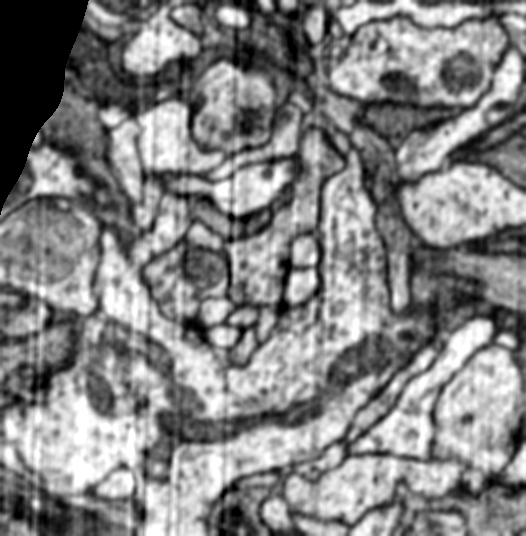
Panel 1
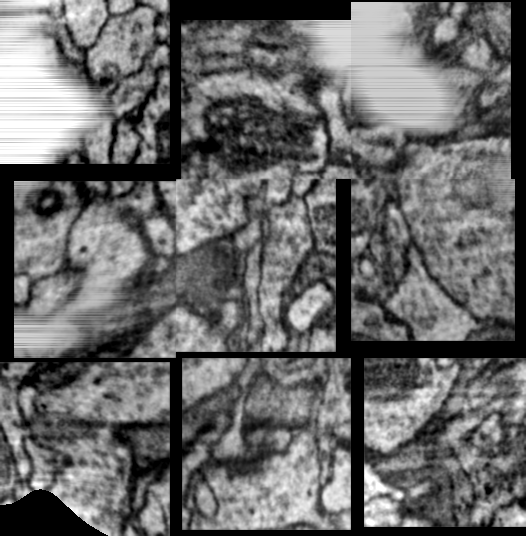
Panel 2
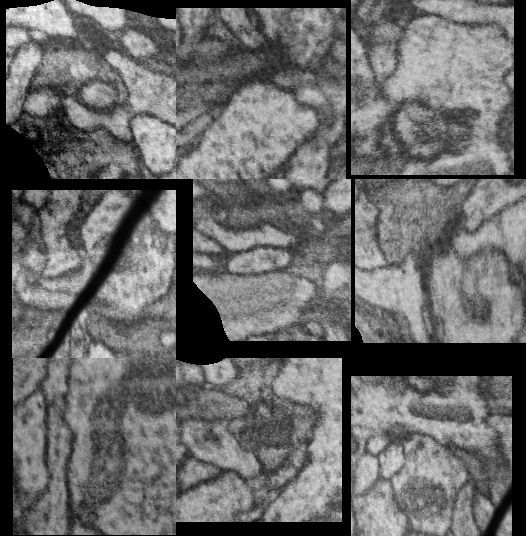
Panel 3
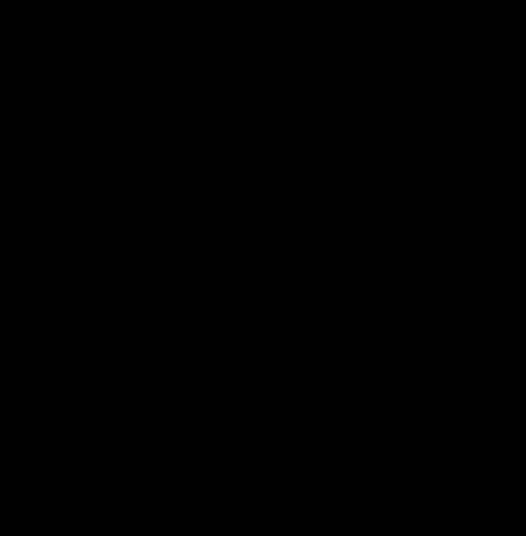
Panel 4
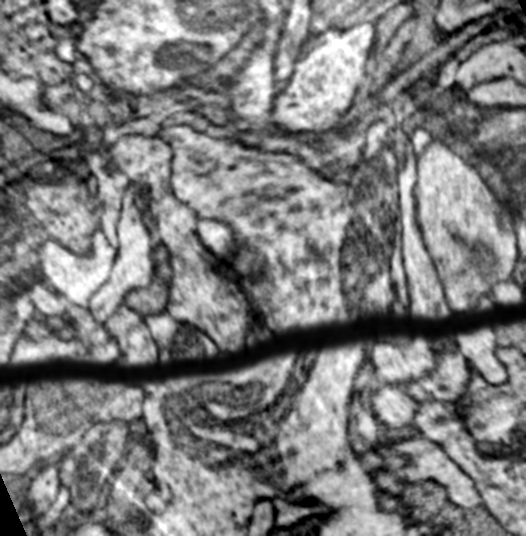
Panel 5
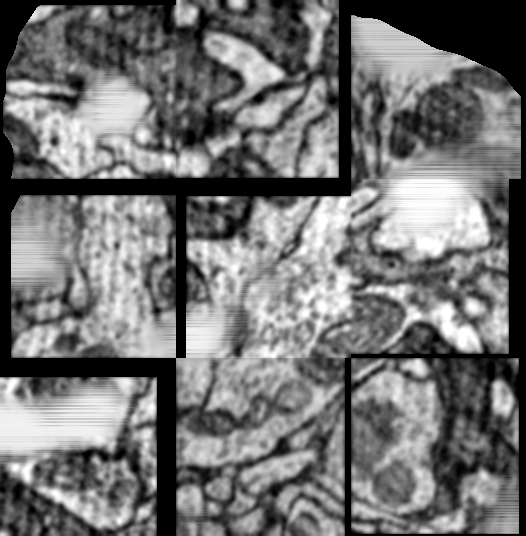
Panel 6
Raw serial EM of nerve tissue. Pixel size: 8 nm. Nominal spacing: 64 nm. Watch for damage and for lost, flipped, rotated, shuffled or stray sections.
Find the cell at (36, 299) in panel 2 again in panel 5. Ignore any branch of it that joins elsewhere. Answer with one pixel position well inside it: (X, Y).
(427, 301)

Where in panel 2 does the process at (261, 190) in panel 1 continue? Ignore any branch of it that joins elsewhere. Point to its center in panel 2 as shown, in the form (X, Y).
(300, 316)

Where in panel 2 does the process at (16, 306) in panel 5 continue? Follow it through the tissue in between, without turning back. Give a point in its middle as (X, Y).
(439, 323)

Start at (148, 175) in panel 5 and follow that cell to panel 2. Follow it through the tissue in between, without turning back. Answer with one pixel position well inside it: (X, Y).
(291, 233)

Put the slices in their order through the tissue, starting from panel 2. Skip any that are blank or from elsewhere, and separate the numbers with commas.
2, 3, 1, 5, 6

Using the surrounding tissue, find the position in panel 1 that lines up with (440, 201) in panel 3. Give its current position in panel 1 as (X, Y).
(469, 502)

